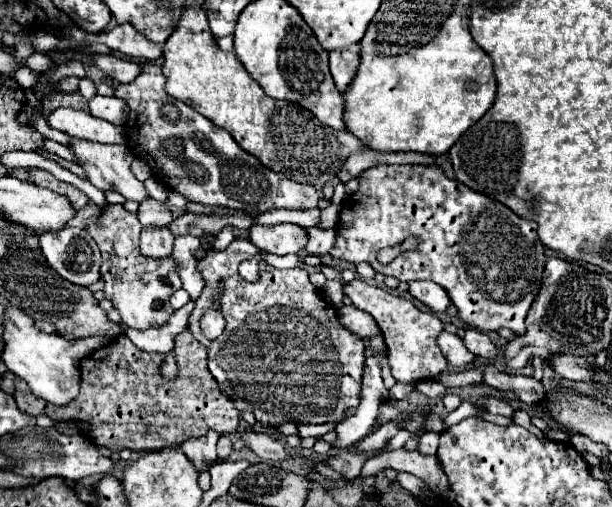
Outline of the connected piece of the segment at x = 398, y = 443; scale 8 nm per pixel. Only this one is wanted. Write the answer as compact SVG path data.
M402 429L388 445L386 445L386 451L394 451L394 449L402 449L404 447L404 443L410 439L410 437L420 437L422 433L410 433L410 431L406 431L406 429Z

